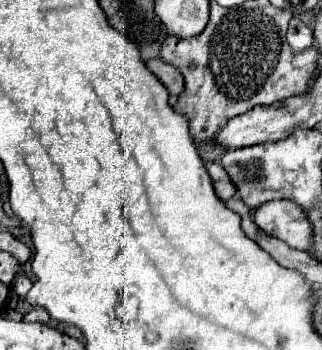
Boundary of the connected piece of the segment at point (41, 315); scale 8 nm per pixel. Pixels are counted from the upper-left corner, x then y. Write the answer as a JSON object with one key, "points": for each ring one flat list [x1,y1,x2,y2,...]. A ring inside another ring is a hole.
{"points":[[32,309,24,319,26,319,26,321,38,321,38,323,50,325,50,327,54,327,54,329,60,329,60,327,62,327,62,323,60,323,60,321,54,321,54,319,48,315,46,309]]}

